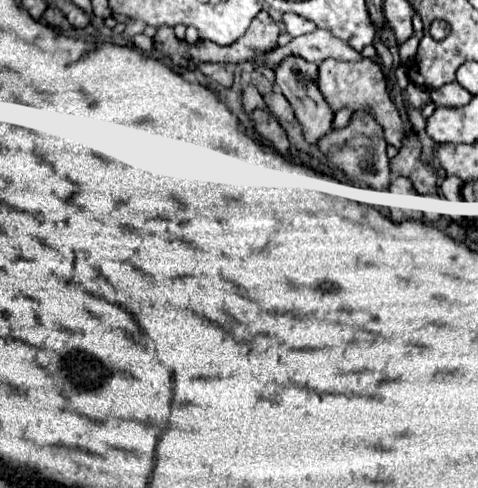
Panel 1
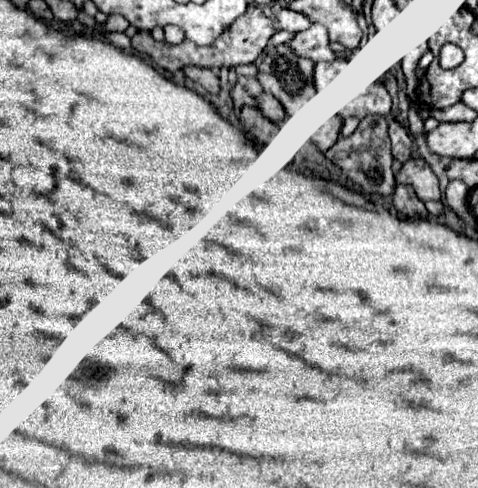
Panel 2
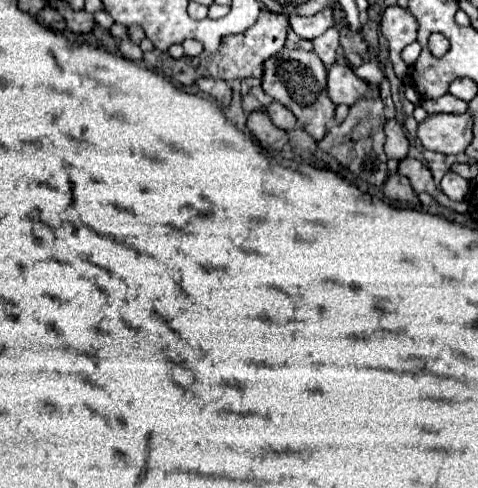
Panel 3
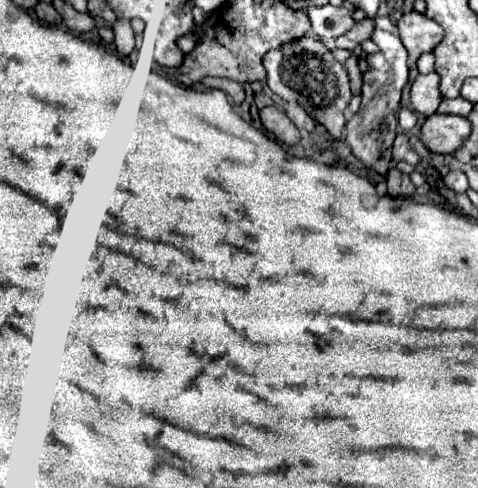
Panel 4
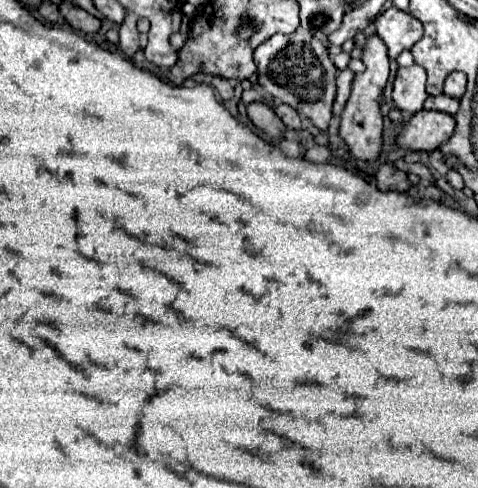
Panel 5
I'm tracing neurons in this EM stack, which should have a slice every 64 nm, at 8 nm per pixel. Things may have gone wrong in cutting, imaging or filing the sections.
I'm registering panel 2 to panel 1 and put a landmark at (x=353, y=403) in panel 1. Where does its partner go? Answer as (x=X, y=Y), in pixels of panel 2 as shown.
(x=368, y=399)

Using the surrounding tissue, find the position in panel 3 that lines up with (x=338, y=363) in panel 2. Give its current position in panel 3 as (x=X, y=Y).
(x=324, y=349)

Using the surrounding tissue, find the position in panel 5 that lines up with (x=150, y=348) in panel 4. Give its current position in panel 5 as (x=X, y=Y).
(x=136, y=345)

